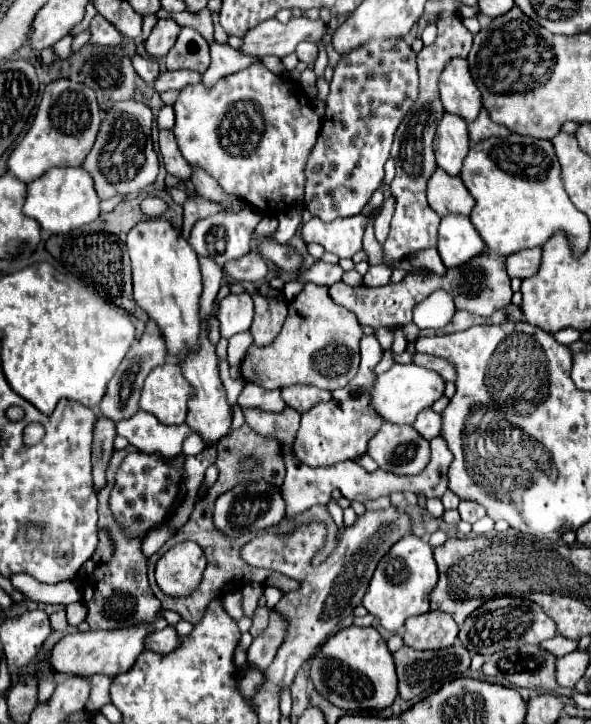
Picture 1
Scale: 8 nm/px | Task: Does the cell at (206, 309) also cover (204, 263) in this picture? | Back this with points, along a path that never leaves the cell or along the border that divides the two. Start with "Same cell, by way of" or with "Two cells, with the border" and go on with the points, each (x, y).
Same cell, by way of (207, 300)

